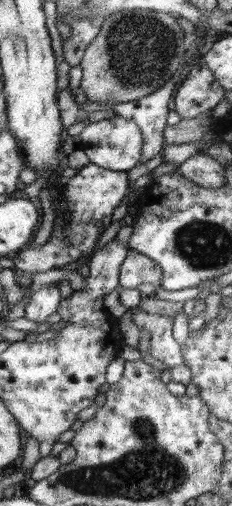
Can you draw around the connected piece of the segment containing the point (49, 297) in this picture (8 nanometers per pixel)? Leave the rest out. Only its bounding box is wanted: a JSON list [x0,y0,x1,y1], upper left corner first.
[24,283,62,323]

